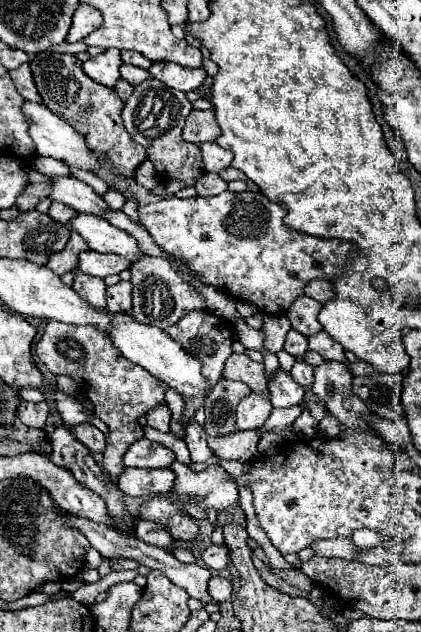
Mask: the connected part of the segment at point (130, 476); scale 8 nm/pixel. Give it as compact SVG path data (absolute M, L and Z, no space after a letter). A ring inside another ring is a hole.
M124 468L118 480L118 488L126 496L152 498L158 494L168 494L174 486L174 478L176 474L170 468L156 468L156 470Z

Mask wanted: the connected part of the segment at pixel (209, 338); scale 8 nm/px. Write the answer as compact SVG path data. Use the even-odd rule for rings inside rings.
M204 310L204 312L190 312L184 320L174 324L172 328L166 328L166 332L176 340L188 354L196 356L204 364L204 376L208 376L210 386L214 386L222 378L222 368L228 356L232 354L232 342L234 342L234 332L230 322L218 318L216 314Z

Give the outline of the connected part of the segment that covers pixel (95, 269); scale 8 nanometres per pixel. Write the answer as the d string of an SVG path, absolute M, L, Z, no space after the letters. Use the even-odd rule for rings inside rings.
M90 250L90 252L80 254L76 270L82 274L106 278L110 274L120 274L126 268L128 268L128 264L124 264L124 260L120 260L120 256L104 256L100 252Z

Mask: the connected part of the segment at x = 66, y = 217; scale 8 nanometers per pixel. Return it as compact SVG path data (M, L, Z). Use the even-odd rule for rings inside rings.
M52 202L52 206L50 206L50 212L48 212L48 214L50 214L56 222L66 224L66 226L68 226L68 222L76 216L74 208L70 208L70 206L62 204L62 202Z

